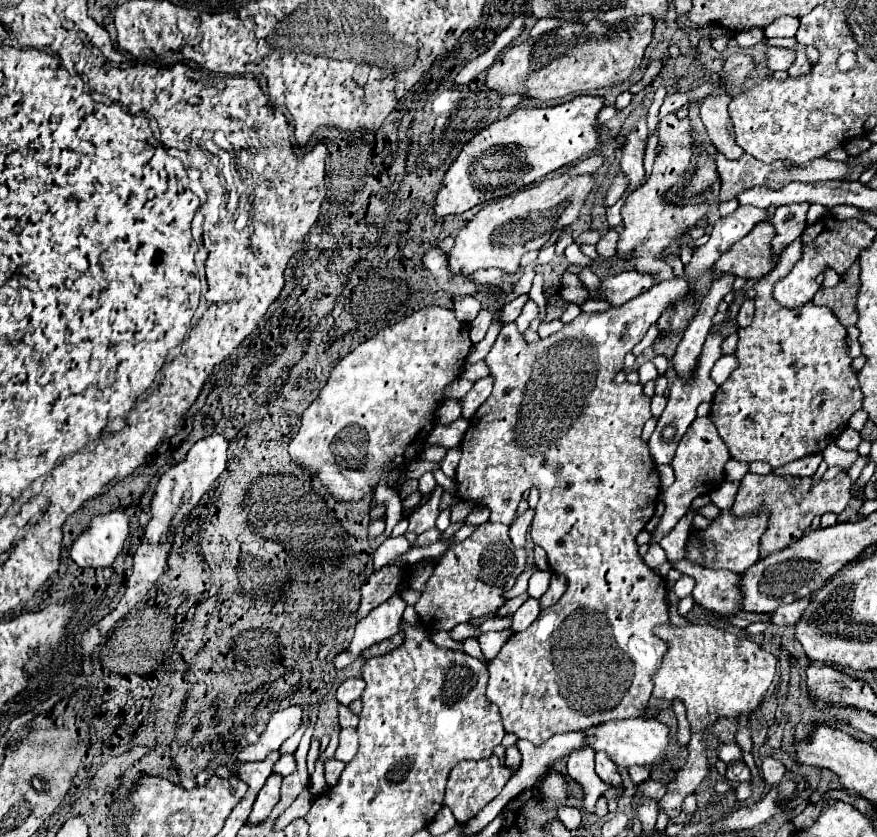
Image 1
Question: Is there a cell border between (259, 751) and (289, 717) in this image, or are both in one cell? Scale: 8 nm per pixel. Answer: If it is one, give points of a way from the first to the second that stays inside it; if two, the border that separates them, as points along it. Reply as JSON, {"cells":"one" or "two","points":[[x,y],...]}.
{"cells":"one","points":[[274,734]]}

